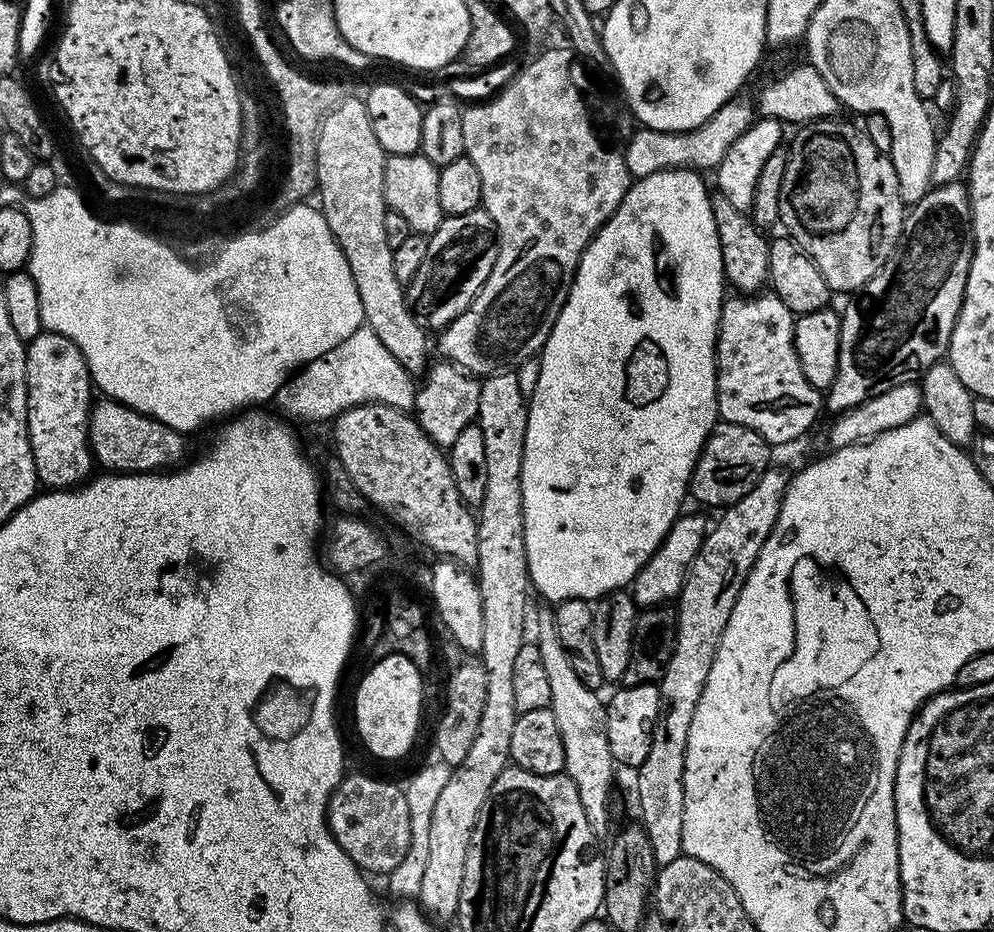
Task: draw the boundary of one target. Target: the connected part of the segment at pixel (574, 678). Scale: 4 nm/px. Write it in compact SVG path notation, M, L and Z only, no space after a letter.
M551 611L537 614L534 642L538 650L542 650L542 667L550 682L551 710L558 722L558 734L562 734L562 746L566 746L564 772L578 790L582 810L586 810L586 822L590 822L590 830L594 830L597 837L607 837L608 799L612 796L612 768L614 769L610 742L606 738L608 709L605 701L596 697L599 696L597 689L586 687L582 678L574 674L574 666L570 666L570 658L558 638L556 621Z

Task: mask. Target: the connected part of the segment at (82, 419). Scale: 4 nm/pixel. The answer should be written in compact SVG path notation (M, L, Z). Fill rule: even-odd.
M39 332L26 344L26 386L28 433L37 481L48 490L85 483L94 472L92 450L88 447L88 417L94 403L94 385L82 350L62 334Z

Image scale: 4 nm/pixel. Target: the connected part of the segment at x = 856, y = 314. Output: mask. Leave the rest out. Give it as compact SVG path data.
M963 183L937 184L928 189L927 194L914 205L907 209L904 218L904 229L900 231L900 243L892 251L892 257L884 263L882 270L867 284L859 289L858 295L849 302L845 308L842 308L840 318L840 349L838 350L838 374L834 378L832 387L826 392L826 408L832 411L832 414L839 414L848 411L848 409L890 390L894 386L911 384L919 381L924 372L930 366L941 363L948 355L948 343L952 337L952 331L956 325L956 315L960 312L960 307L964 301L964 287L966 278L970 270L972 261L972 226L970 223L970 209L968 206L968 190Z

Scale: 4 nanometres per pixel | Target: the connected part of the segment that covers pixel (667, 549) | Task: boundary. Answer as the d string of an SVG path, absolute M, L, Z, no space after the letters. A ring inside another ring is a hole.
M681 514L670 526L666 538L654 550L654 554L638 570L638 574L632 579L630 595L637 609L655 608L667 605L675 601L680 595L682 586L686 582L686 574L702 546L704 537L708 535L710 520L704 516L687 516Z

